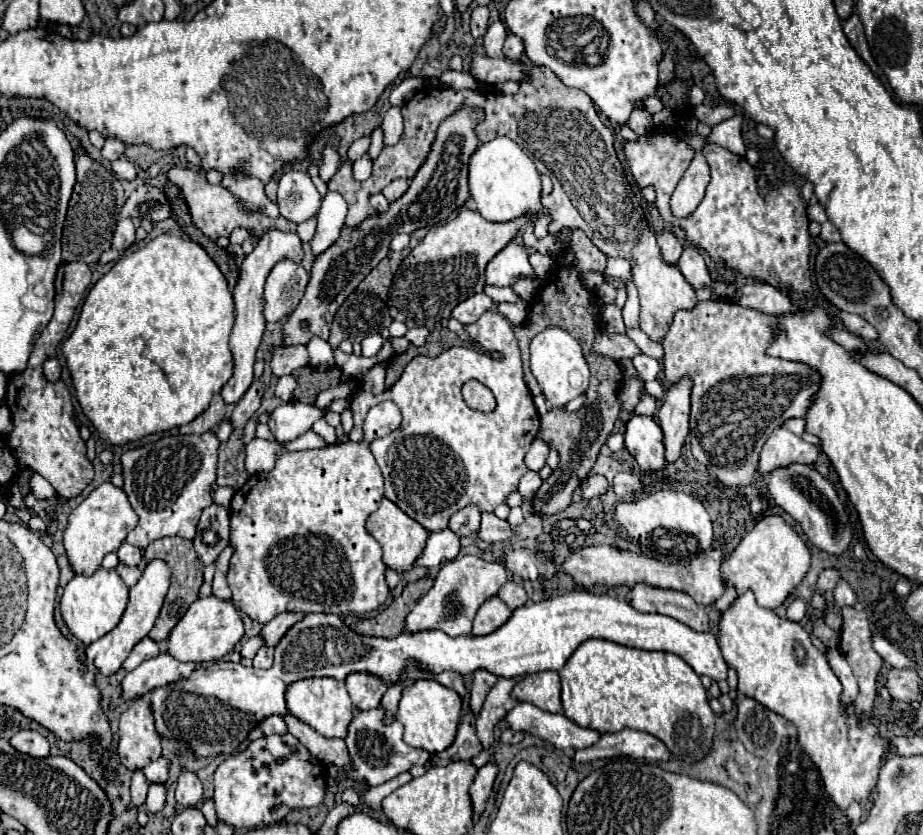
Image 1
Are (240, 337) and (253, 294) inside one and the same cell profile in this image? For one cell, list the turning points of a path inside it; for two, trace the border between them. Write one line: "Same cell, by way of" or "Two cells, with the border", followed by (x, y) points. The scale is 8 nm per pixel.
Same cell, by way of (245, 330)

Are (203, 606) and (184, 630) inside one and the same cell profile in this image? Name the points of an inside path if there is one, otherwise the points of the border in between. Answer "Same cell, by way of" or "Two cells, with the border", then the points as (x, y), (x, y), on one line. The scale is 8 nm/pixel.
Same cell, by way of (185, 630)

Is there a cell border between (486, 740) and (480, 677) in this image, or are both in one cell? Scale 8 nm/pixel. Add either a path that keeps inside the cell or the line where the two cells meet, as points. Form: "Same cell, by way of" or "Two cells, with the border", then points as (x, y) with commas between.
Two cells, with the border (475, 716), (479, 715), (482, 705), (484, 704), (485, 698), (489, 693), (489, 690), (491, 690), (491, 688), (498, 682), (498, 678)

